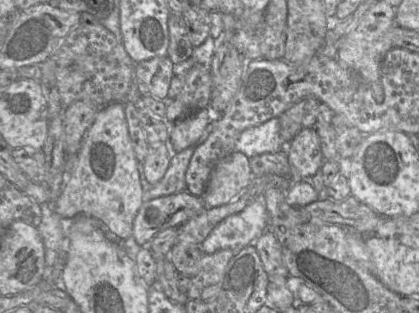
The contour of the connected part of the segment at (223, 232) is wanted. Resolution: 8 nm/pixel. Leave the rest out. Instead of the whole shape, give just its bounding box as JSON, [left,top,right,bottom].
[200,196,269,255]

